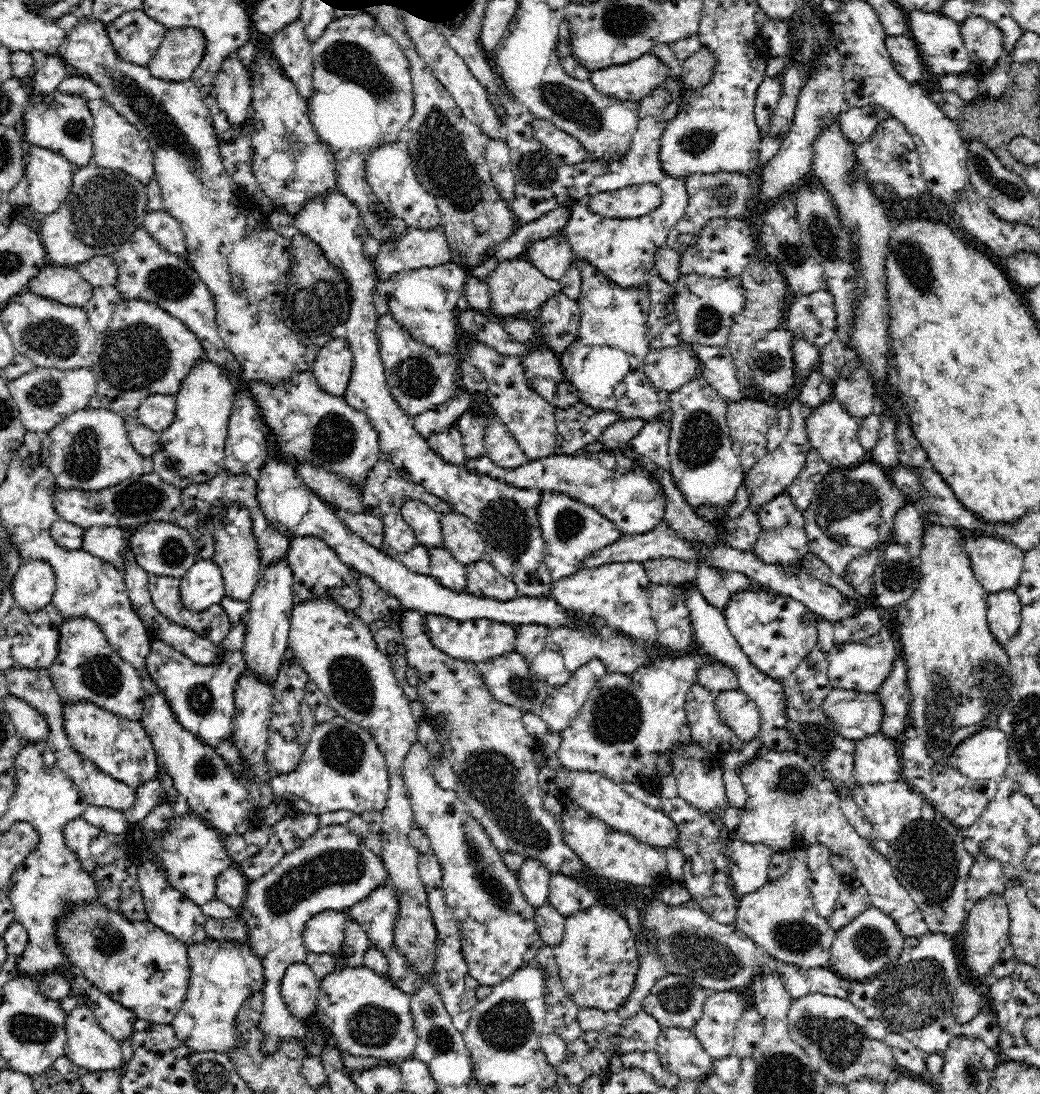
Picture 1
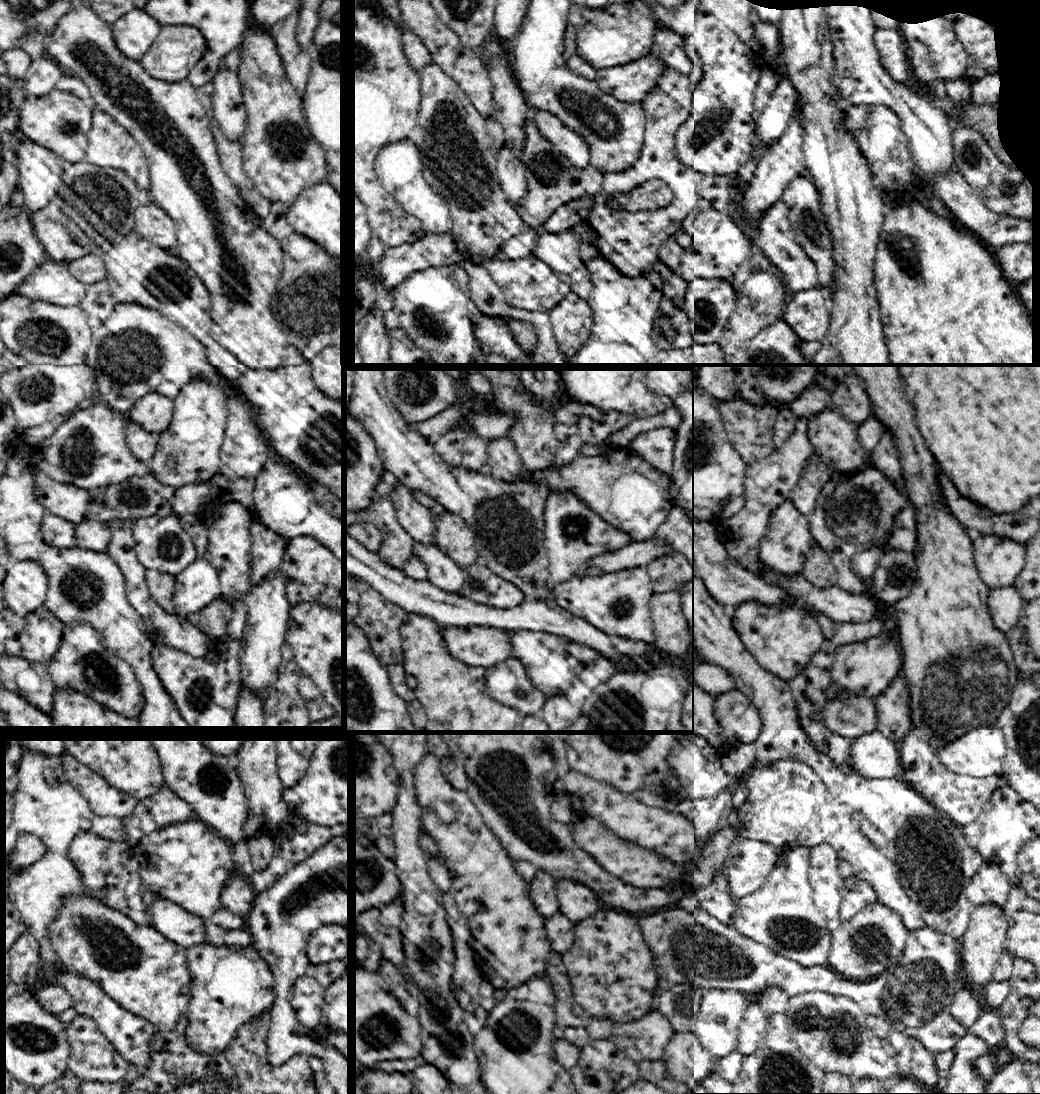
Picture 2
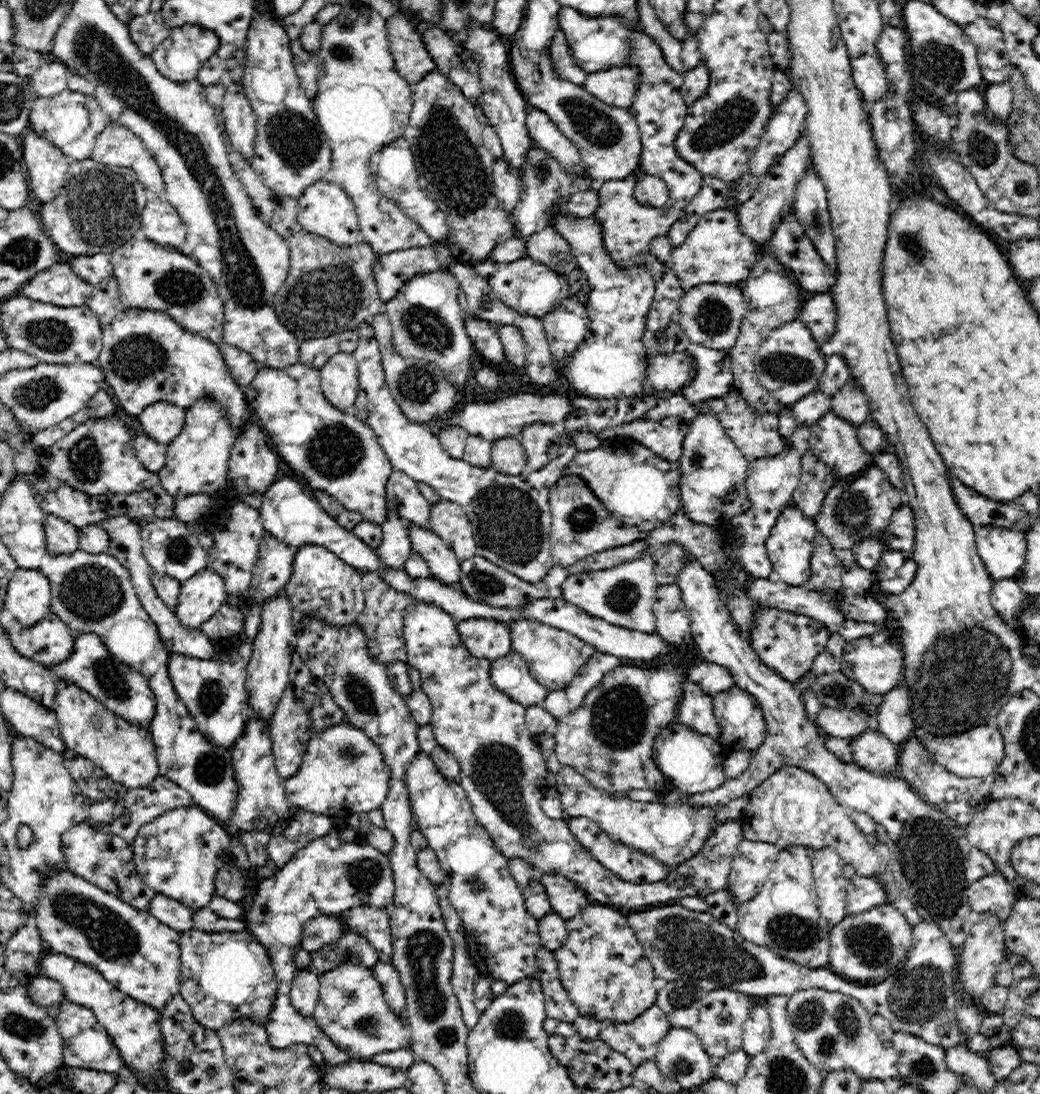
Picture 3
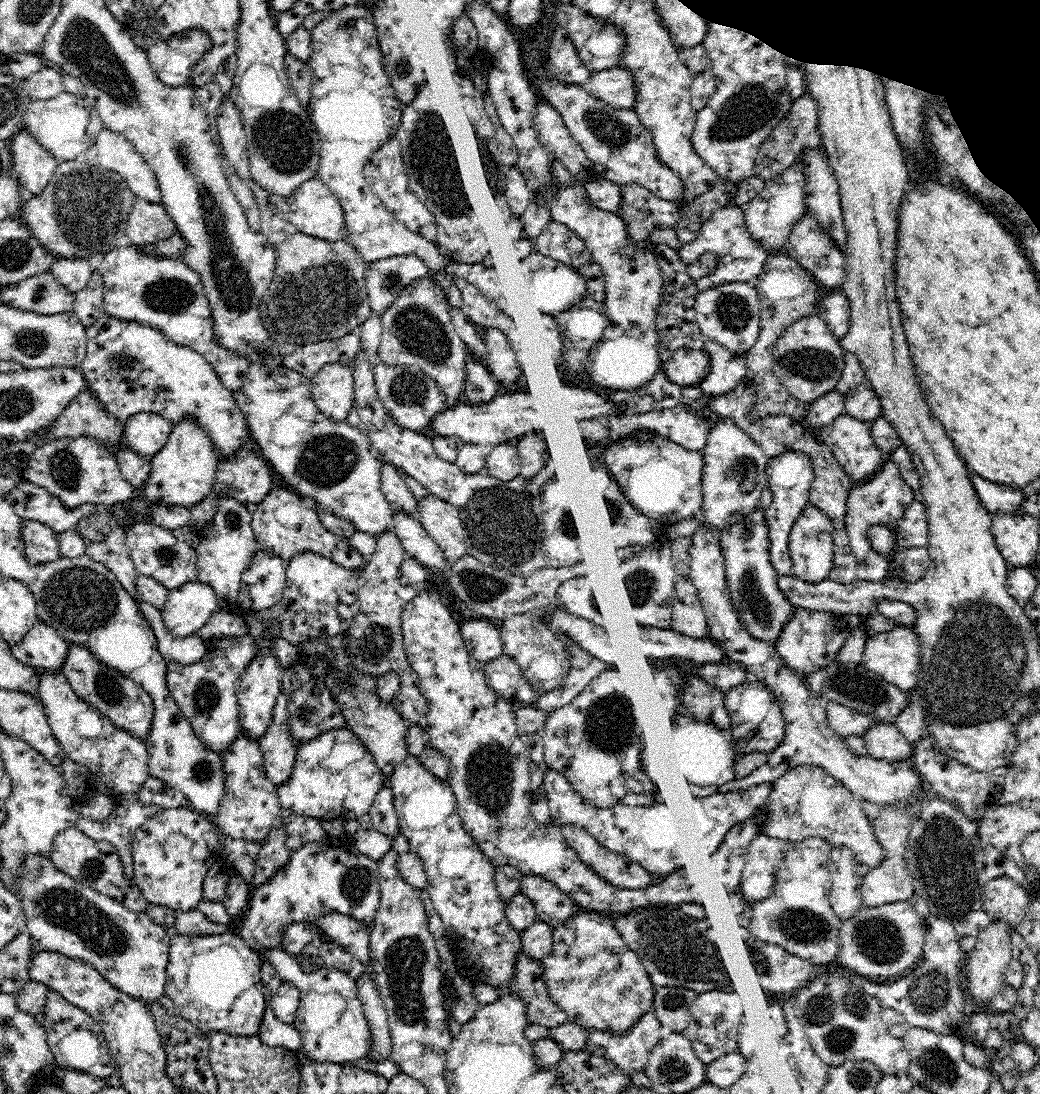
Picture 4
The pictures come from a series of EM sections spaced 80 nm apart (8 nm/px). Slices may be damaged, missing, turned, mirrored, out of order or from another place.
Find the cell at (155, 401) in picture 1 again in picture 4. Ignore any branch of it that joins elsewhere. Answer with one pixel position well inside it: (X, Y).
(147, 433)

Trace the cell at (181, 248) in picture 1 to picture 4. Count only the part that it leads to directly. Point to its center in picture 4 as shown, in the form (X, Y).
(148, 222)

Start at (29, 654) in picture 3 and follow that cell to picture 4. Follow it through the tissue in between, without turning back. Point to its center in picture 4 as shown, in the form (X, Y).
(43, 648)

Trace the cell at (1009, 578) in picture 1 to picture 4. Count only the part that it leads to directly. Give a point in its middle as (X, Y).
(1018, 536)

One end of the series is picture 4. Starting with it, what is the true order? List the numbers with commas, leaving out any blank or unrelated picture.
4, 3, 2, 1

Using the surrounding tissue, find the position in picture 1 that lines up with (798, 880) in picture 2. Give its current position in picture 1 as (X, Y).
(799, 881)

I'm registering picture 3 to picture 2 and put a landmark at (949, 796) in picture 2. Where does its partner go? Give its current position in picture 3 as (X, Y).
(950, 797)

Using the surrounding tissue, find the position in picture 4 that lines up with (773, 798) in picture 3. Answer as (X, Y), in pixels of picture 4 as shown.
(785, 794)

